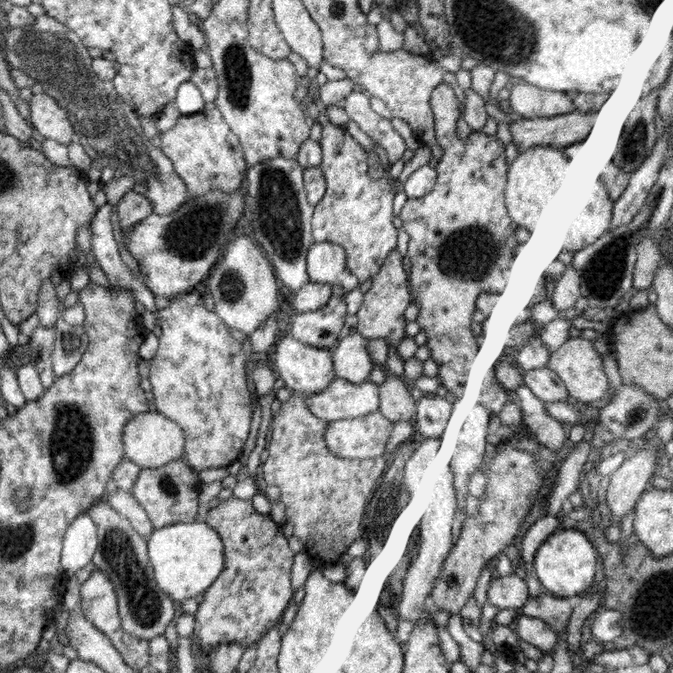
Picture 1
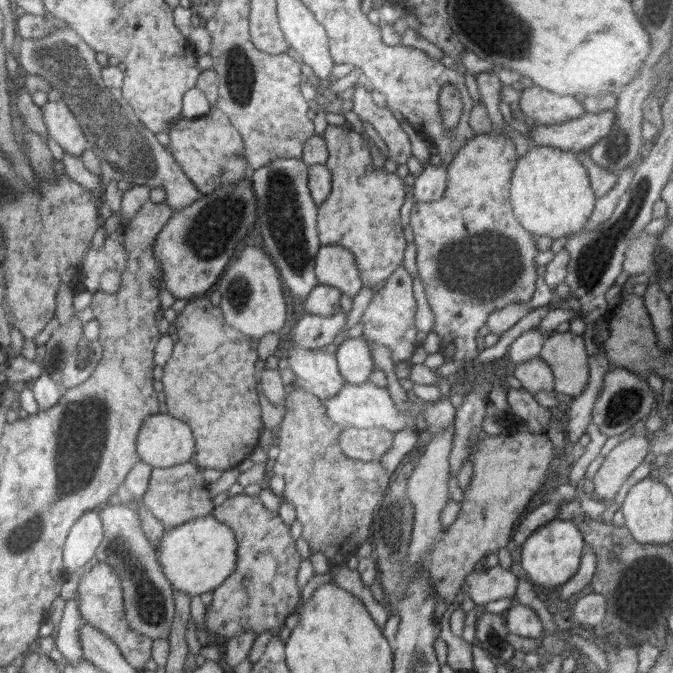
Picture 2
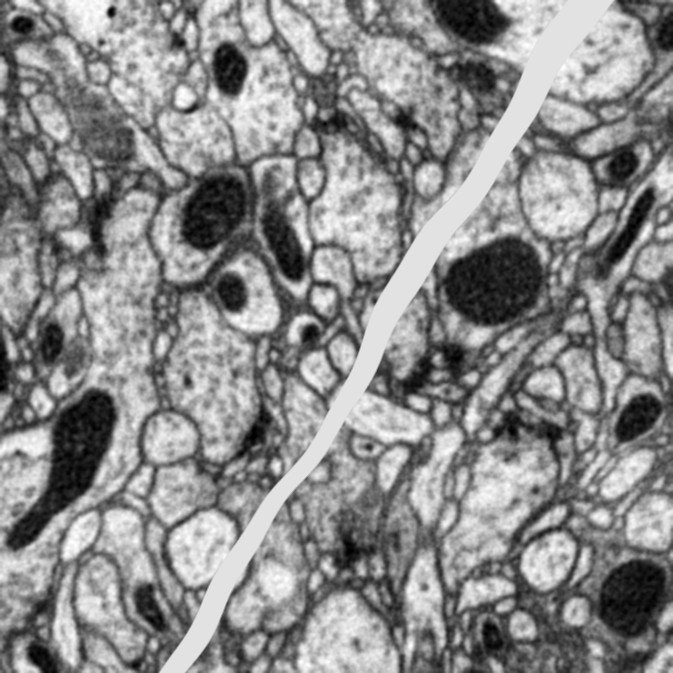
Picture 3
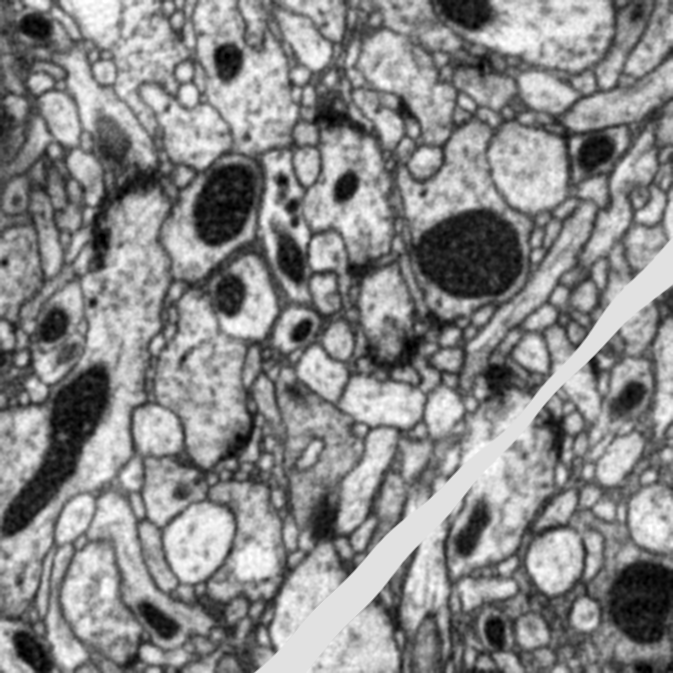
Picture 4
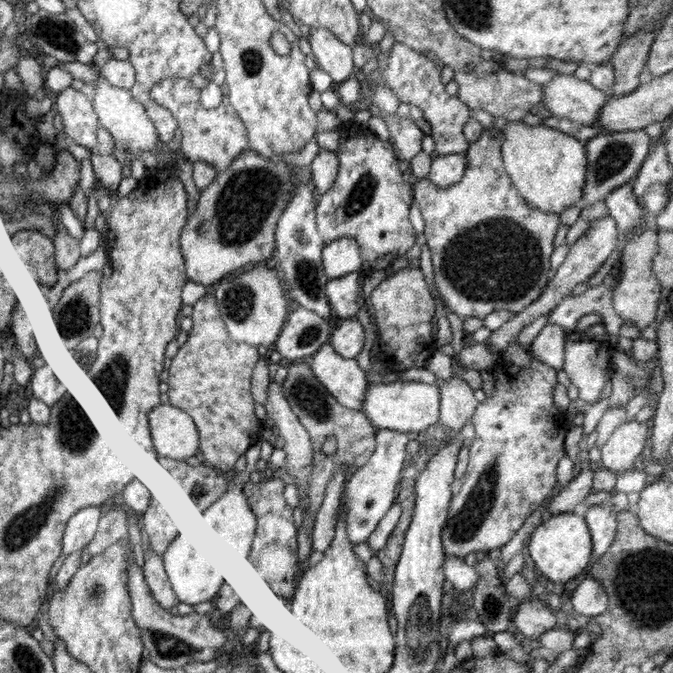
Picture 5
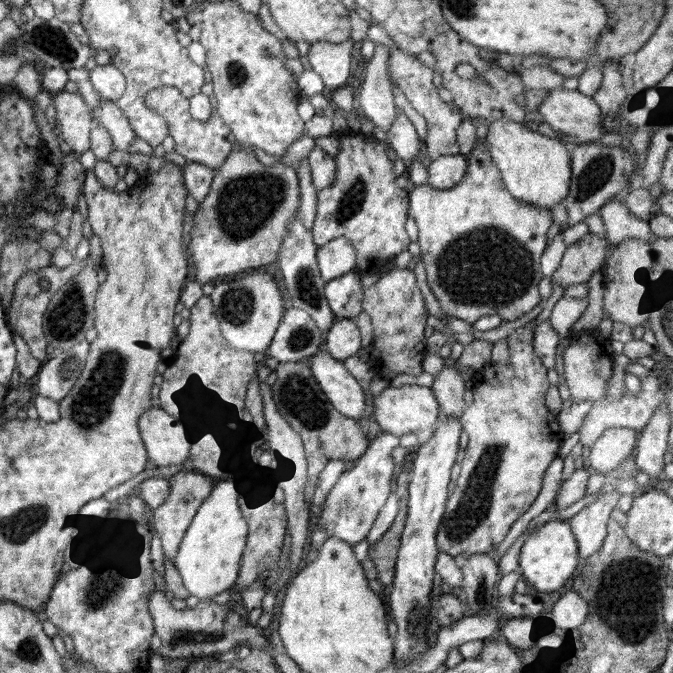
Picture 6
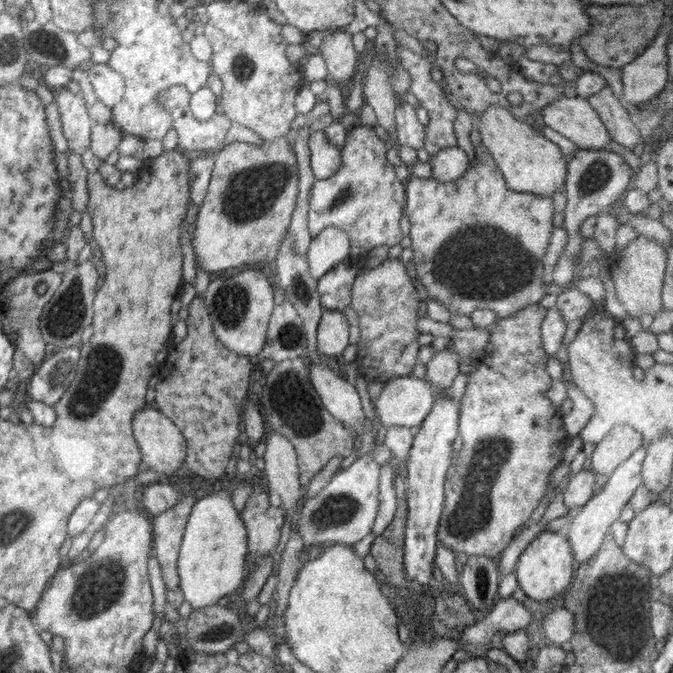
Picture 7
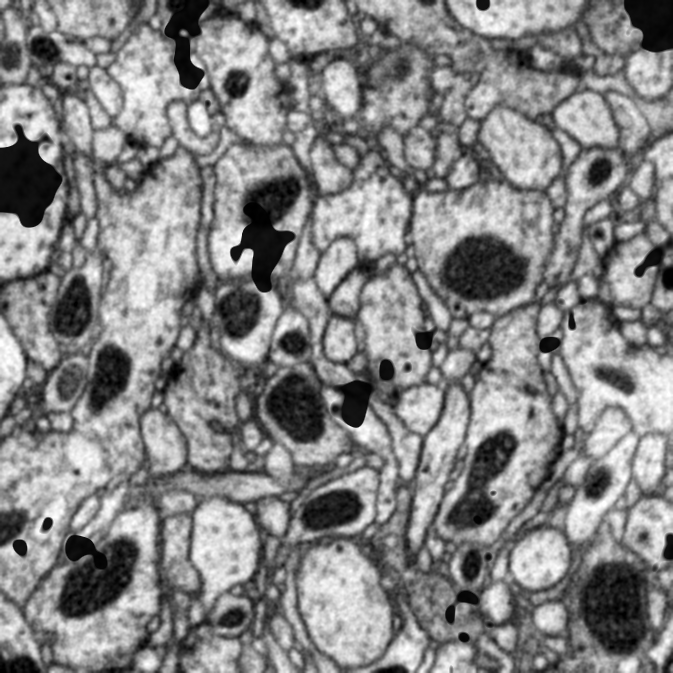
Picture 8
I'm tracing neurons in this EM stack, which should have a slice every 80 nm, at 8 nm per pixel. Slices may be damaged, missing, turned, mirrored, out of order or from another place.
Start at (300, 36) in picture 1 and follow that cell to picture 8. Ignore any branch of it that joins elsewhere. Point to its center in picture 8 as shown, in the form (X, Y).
(341, 86)

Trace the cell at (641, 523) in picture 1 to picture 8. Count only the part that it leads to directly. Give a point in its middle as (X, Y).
(651, 528)

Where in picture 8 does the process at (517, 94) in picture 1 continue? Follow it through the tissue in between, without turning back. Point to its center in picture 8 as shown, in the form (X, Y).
(585, 115)

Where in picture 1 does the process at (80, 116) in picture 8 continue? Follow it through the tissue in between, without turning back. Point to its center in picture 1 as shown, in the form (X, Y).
(47, 117)

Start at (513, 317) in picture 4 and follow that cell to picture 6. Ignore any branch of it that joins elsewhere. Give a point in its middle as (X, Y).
(588, 256)

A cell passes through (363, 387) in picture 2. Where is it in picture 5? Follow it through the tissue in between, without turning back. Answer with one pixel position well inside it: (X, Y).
(411, 407)

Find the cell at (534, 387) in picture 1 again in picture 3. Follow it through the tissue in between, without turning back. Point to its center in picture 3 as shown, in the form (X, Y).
(548, 383)

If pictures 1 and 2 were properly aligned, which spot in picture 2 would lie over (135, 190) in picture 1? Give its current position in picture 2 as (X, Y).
(148, 200)

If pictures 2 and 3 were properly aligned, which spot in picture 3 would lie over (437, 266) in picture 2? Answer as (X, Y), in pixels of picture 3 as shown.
(453, 284)

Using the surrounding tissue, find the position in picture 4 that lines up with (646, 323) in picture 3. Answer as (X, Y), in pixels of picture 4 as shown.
(643, 321)

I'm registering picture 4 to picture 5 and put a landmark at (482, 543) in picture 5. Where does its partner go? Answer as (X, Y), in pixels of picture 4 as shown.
(483, 556)

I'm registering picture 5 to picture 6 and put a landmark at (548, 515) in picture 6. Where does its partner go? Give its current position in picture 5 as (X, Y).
(558, 507)

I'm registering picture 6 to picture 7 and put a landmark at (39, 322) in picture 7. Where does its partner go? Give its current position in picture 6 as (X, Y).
(42, 319)

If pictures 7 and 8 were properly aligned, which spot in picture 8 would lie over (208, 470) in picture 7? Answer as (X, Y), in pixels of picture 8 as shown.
(211, 469)

